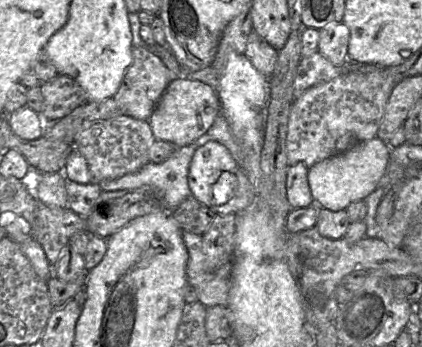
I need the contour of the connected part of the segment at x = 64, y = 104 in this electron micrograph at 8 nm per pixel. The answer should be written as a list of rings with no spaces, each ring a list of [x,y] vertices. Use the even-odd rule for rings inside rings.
[[[58,75],[41,83],[43,95],[43,117],[50,123],[56,122],[88,102],[83,89],[72,78]]]

